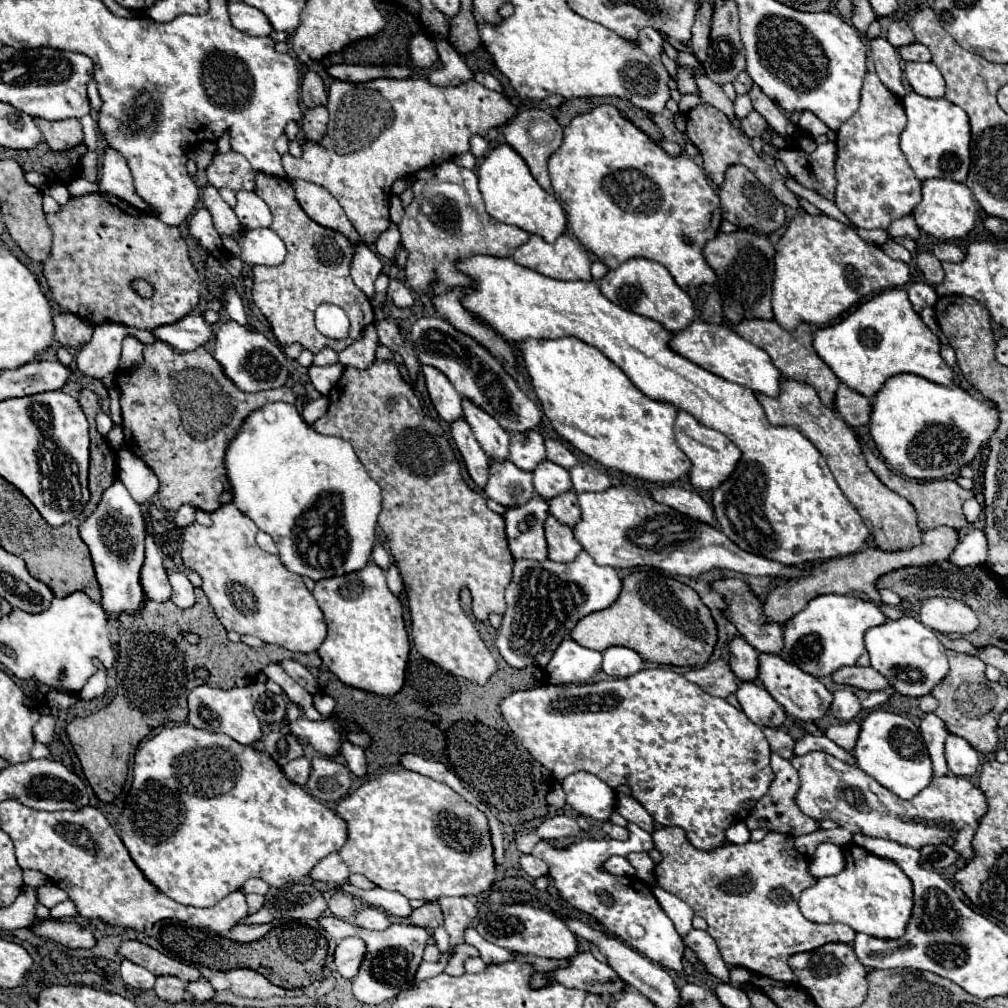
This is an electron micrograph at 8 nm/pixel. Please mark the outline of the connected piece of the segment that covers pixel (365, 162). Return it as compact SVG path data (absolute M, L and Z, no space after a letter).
M374 79L366 83L334 81L328 89L326 107L330 111L330 121L322 141L304 141L300 159L286 153L282 159L284 169L288 177L316 183L334 195L366 245L372 245L390 225L388 201L396 179L412 175L424 167L436 167L466 153L470 149L468 137L486 135L488 129L508 123L516 113L516 107L504 95L486 89L476 81L466 81L454 87L436 87L426 79Z

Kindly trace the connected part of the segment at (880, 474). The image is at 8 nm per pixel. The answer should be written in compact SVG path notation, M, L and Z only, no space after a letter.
M860 439L860 443L862 443L862 453L864 453L866 461L868 461L868 467L876 473L876 477L878 477L886 487L890 487L894 493L902 495L904 499L908 499L908 501L916 507L916 511L918 511L918 527L920 527L922 531L936 529L936 527L940 527L940 525L948 525L948 527L954 527L954 529L960 531L960 527L966 527L966 525L968 525L968 521L966 521L966 517L964 517L964 513L962 513L962 505L964 505L966 499L970 499L970 497L974 495L972 491L962 489L956 481L950 481L950 479L924 481L924 483L906 479L906 477L894 473L880 457L876 457L876 455L870 451L870 447L868 447L862 439Z

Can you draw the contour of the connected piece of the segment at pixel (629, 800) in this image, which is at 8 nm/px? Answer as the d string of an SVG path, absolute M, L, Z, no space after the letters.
M616 793L616 811L630 823L636 823L638 827L642 827L644 831L648 831L648 833L654 831L654 819L648 815L648 811L634 797Z

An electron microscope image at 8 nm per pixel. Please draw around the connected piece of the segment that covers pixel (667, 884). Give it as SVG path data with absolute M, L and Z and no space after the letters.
M660 827L652 833L652 837L656 849L662 853L662 861L654 869L656 885L688 903L692 911L708 923L708 933L714 937L726 965L730 967L740 965L764 977L794 983L796 975L792 975L792 969L788 967L788 959L792 955L818 949L826 943L854 941L856 931L852 927L840 923L830 925L812 923L800 913L798 909L800 893L806 887L812 887L816 879L806 871L808 859L806 855L796 851L792 835L768 833L762 841L750 841L744 845L726 843L724 847L718 847L714 851L698 851L696 847L692 847L690 841L686 839L686 833L680 827Z

